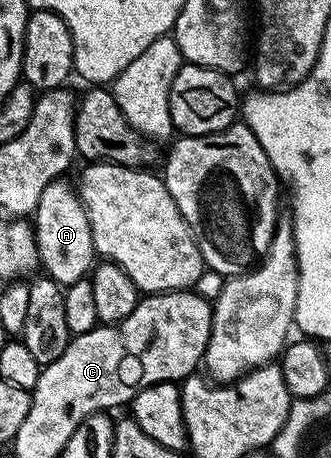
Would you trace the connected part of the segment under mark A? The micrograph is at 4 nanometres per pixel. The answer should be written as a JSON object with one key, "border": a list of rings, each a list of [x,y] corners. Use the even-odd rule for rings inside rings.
{"border":[[[54,181],[46,185],[33,212],[33,226],[37,232],[41,259],[45,267],[47,263],[46,274],[52,281],[60,285],[75,283],[79,279],[88,278],[89,272],[97,263],[97,252],[93,233],[91,232],[91,221],[87,216],[85,205],[79,197],[78,190],[76,190],[72,184],[70,187],[69,184],[63,182],[64,181]]]}

